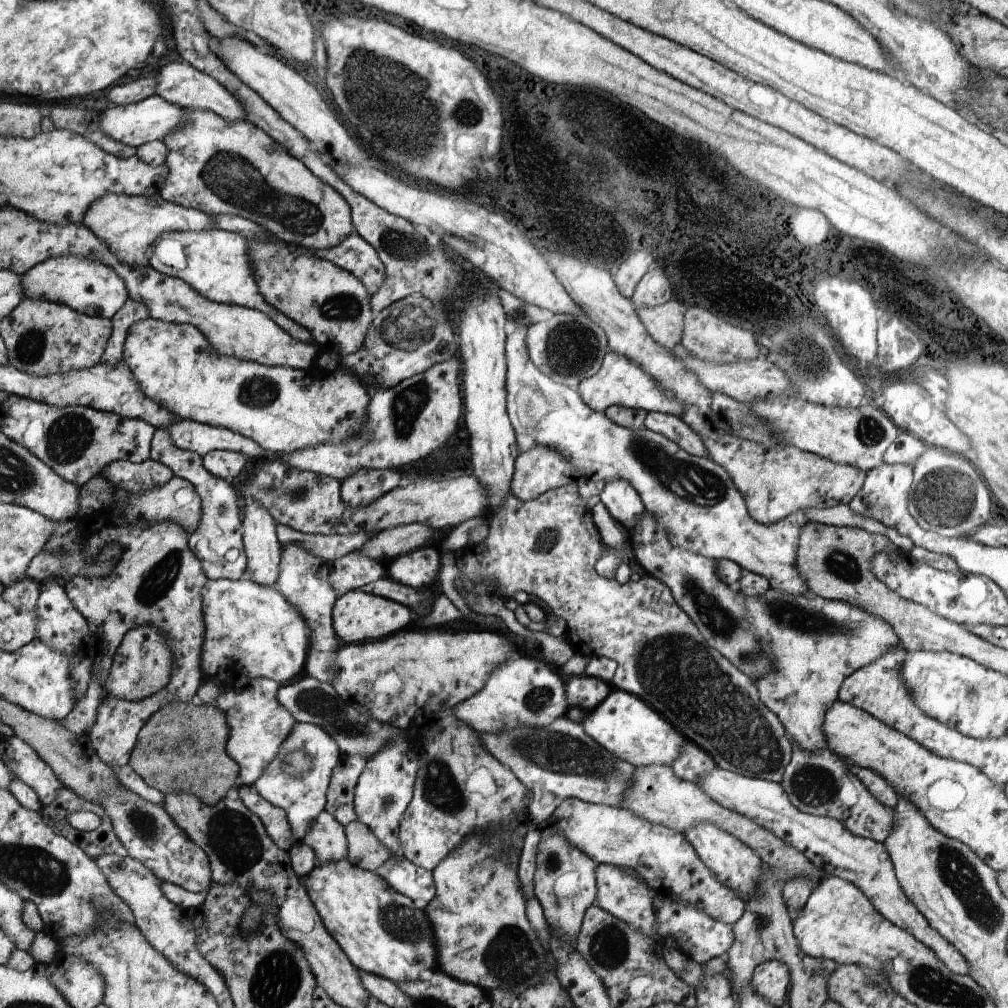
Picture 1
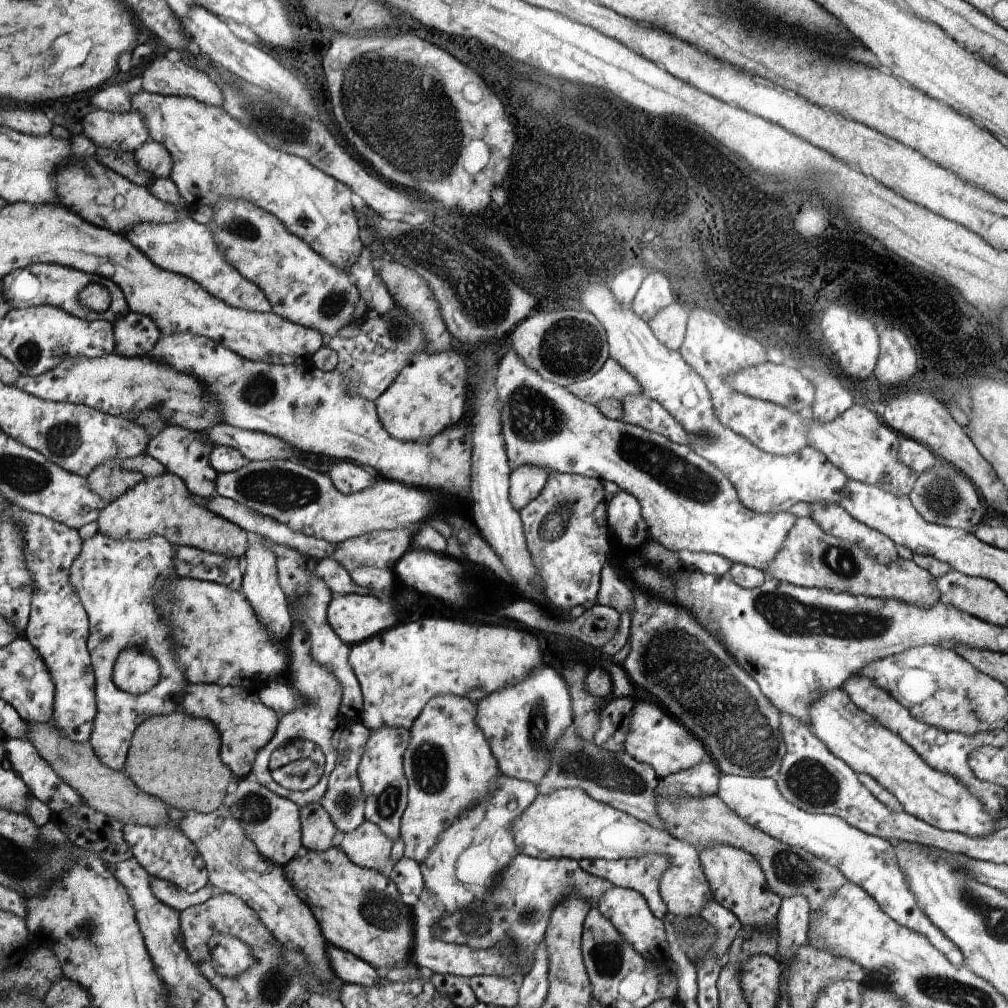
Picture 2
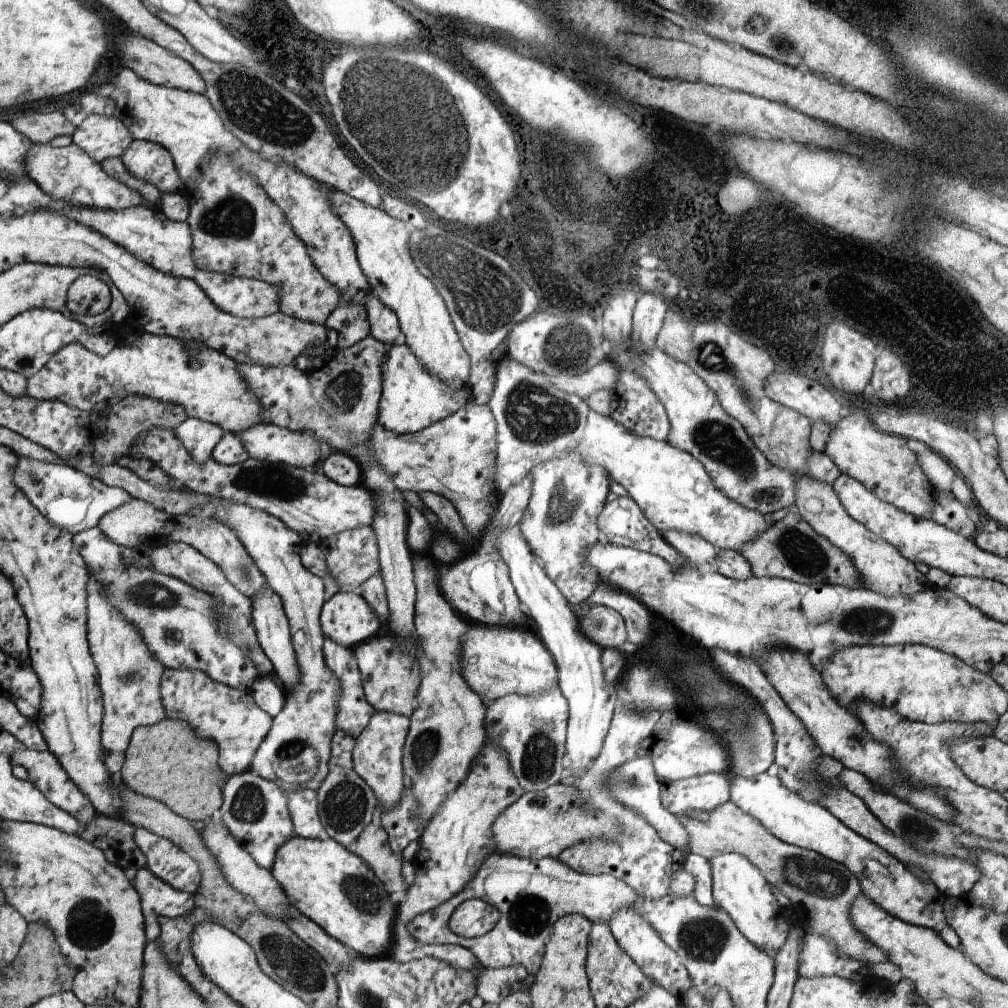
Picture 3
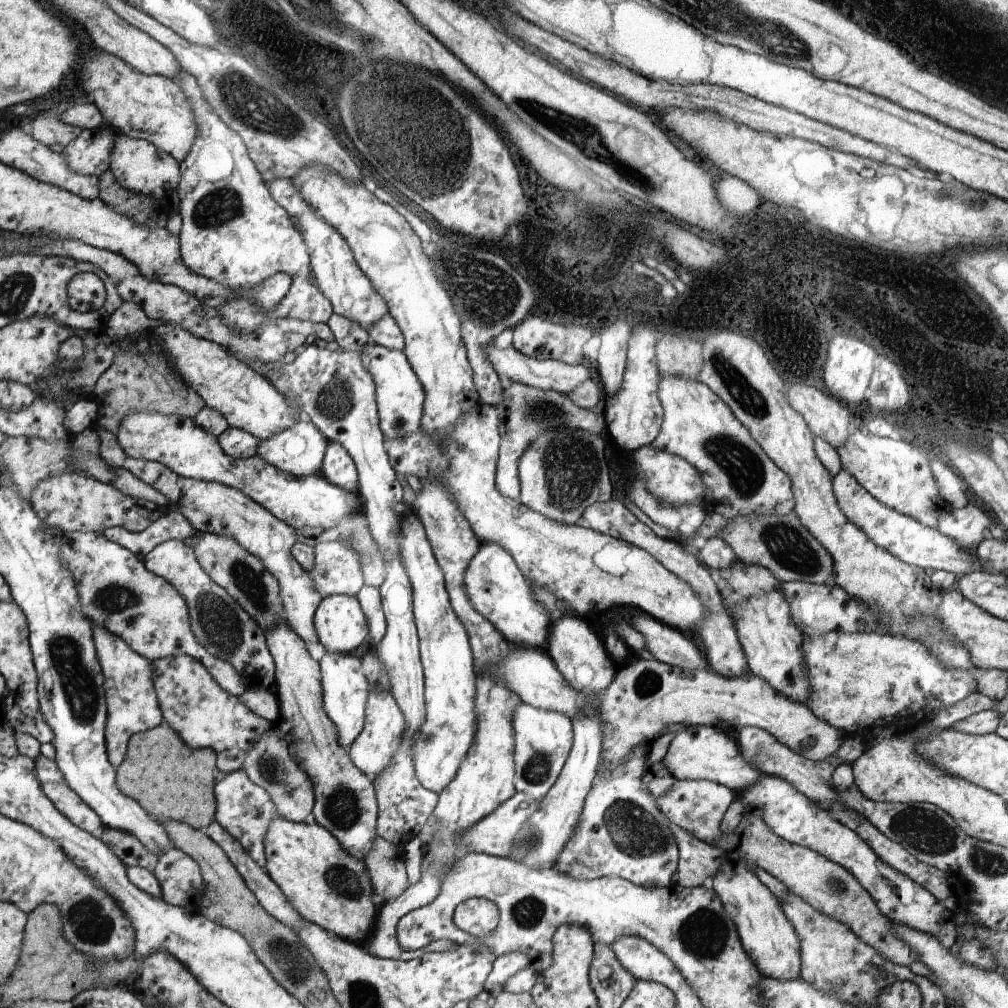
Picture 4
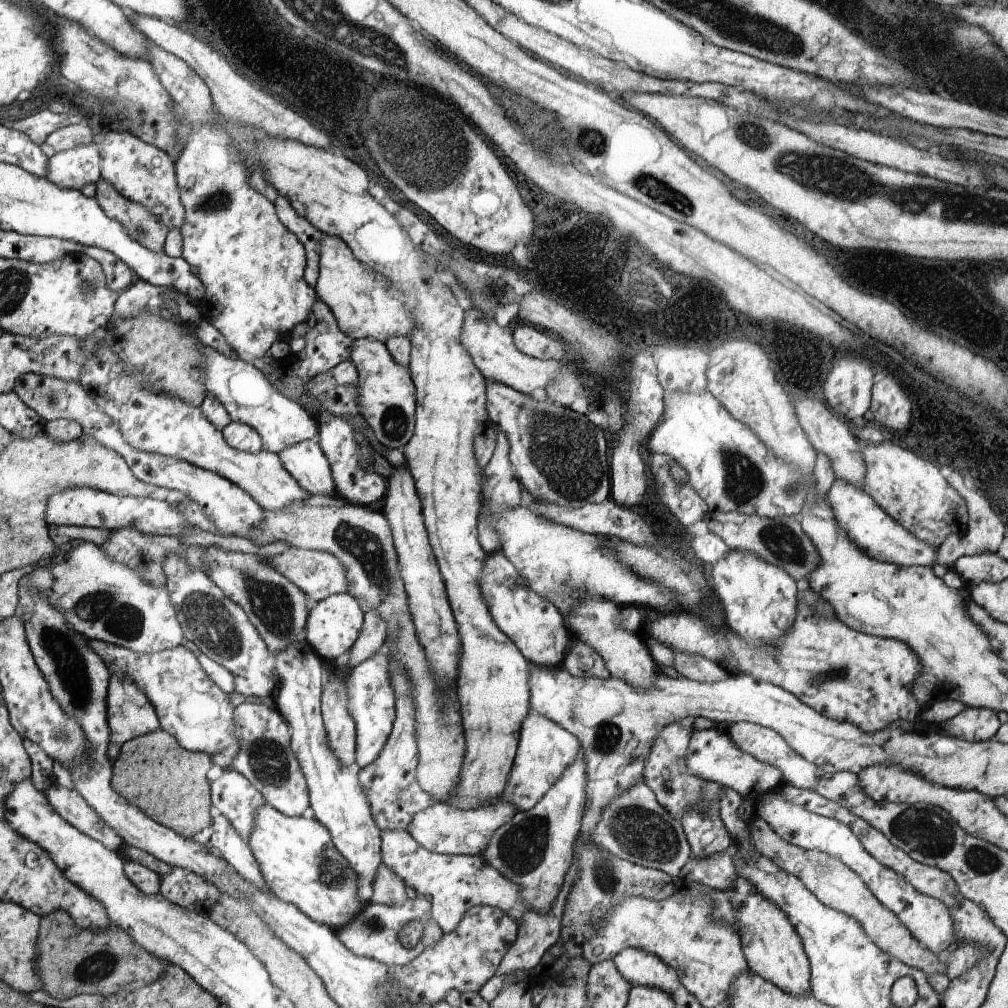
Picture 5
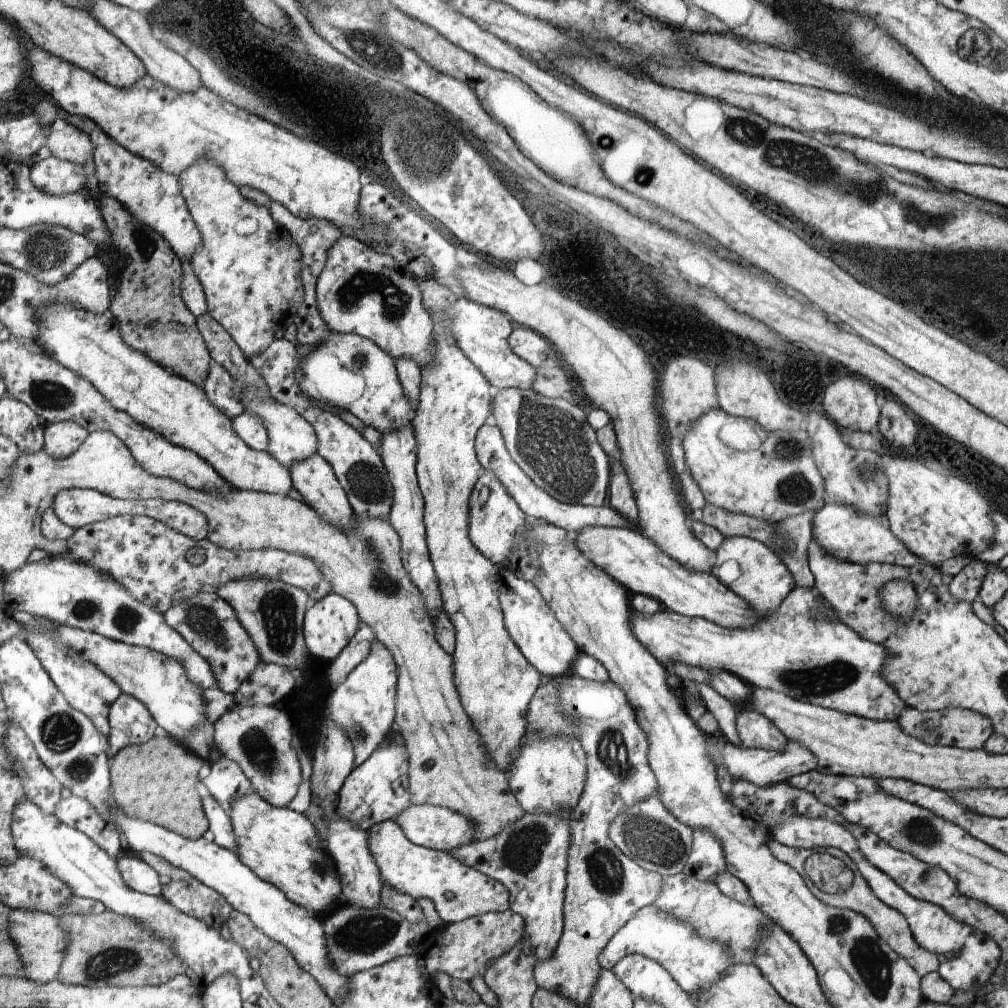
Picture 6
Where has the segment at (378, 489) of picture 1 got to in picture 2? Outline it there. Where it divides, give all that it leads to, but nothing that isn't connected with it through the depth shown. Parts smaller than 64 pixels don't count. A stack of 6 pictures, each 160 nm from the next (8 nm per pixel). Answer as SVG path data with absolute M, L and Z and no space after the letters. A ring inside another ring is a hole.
M335 462L326 472L334 487L342 494L355 494L367 490L380 479L351 462Z

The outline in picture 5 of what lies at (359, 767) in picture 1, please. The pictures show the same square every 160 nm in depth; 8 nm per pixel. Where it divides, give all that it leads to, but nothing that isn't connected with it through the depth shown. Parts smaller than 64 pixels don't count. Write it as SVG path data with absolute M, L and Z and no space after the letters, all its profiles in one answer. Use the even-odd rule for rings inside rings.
M302 641L289 645L274 655L278 691L273 706L291 727L291 750L296 754L302 775L307 781L313 818L329 831L335 850L346 858L347 864L358 878L358 885L373 886L381 864L381 831L371 818L370 803L359 786L356 768L343 767L327 746L326 731L322 716L319 716L321 664L311 649Z

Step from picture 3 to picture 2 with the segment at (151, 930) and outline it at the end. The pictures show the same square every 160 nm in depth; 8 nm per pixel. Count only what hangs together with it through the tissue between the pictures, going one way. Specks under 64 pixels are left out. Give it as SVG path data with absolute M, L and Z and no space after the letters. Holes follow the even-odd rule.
M151 877L150 882L151 892L153 892L155 898L159 902L163 902L165 906L177 910L177 912L181 912L189 906L202 904L218 892L209 884L203 886L202 889L197 890L195 893L187 893L185 890L175 886L175 884L167 882L167 880Z

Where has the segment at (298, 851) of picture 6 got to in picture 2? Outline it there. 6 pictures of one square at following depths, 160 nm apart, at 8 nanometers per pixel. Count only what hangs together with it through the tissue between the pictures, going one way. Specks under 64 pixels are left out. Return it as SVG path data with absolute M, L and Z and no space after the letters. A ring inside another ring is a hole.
M339 847L323 852L302 849L282 868L287 882L309 906L328 944L353 954L381 972L410 960L415 946L413 914L386 875L355 866Z

